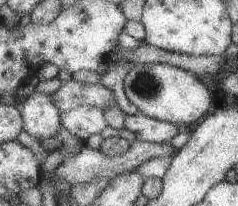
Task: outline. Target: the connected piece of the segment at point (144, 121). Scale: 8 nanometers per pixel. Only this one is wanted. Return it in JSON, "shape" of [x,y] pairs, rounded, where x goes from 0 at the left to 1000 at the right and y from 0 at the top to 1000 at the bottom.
{"shape":[[[609,553],[538,563],[529,626],[555,636],[576,680],[681,699],[714,689],[752,646],[752,617]]]}

